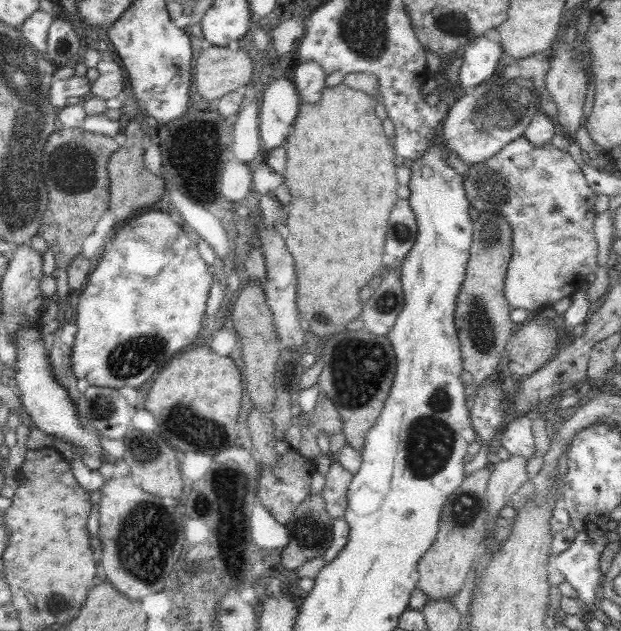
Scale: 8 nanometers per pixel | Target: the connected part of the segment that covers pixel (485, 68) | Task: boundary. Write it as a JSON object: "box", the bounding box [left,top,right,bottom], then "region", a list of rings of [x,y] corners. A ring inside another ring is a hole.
{"box":[459,35,504,90],"region":[[[484,35],[469,41],[463,48],[463,65],[459,77],[463,87],[470,90],[496,73],[504,51],[499,42],[491,41]]]}

